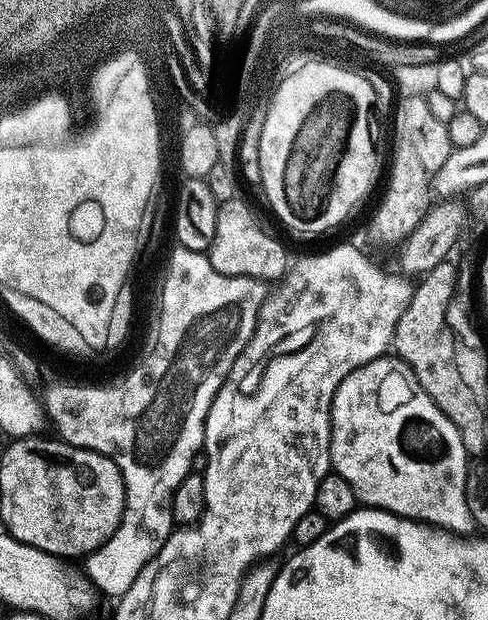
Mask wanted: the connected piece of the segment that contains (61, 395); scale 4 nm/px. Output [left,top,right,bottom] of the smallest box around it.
[43,246,267,598]

